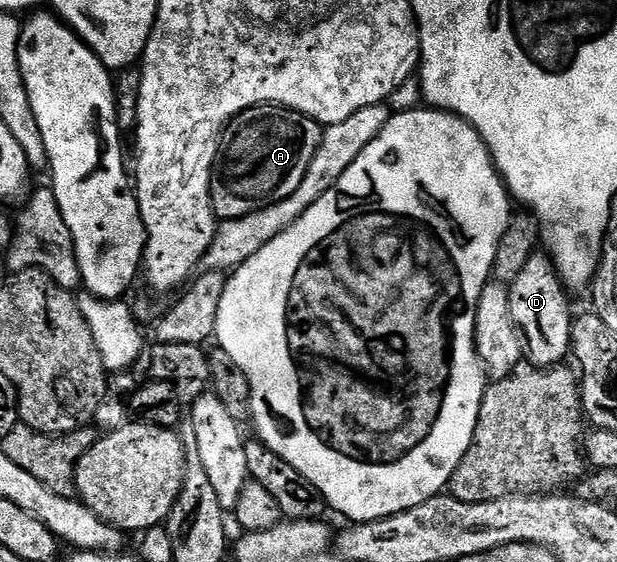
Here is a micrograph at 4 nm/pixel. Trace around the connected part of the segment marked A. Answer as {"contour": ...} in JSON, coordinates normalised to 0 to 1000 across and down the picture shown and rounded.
{"contour":[[[408,189],[392,203],[382,203],[358,237],[358,258],[352,263],[352,283],[345,288],[339,329],[345,379],[358,391],[392,388],[407,377],[420,377],[420,370],[465,356],[465,349],[472,349],[472,342],[491,327],[491,313],[498,313],[504,285],[511,285],[511,270],[520,260],[522,230],[520,219],[504,214],[504,206],[491,206],[491,199],[467,196],[464,189]]]}

